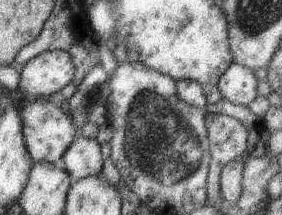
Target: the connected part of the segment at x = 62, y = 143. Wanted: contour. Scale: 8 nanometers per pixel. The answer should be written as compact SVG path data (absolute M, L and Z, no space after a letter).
M42 98L19 100L18 110L23 141L31 160L34 163L44 161L53 164L60 160L63 152L77 136L71 116L64 114L52 101Z

